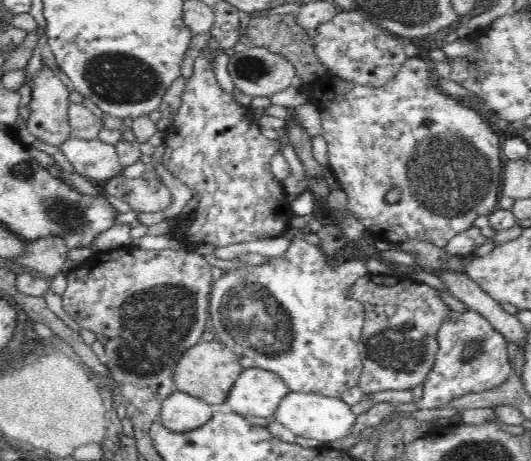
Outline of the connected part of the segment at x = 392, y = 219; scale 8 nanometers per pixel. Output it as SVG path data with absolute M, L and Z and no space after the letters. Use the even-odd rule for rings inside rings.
M424 56L410 57L398 70L398 73L385 83L382 87L370 85L360 85L350 80L338 78L336 76L324 75L309 84L302 84L302 80L296 77L291 83L292 86L306 89L309 101L318 107L321 117L320 135L327 141L328 167L334 172L334 177L338 184L348 196L349 211L362 222L367 231L370 231L372 239L378 241L390 241L399 243L408 241L408 239L418 239L433 243L435 246L443 248L458 233L469 230L480 215L489 215L499 207L499 199L502 196L501 188L504 179L504 161L502 158L500 141L498 140L499 131L493 127L490 120L482 117L474 107L467 105L464 100L456 96L451 96L436 87L438 77L434 75L430 68L430 61L424 59ZM398 188L400 190L400 199L391 204L386 201L386 195L389 190Z

